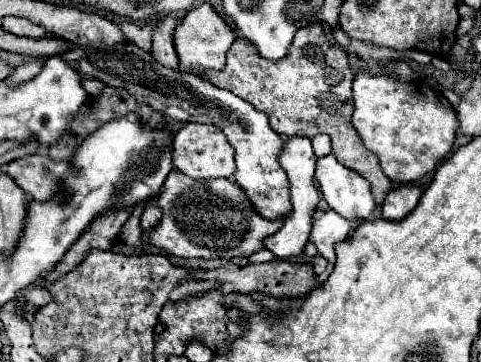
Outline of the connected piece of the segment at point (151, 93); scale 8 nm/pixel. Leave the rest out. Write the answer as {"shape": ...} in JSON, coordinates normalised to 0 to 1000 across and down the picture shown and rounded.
{"shape":[[[270,116],[241,122],[233,133],[179,133],[179,149],[154,171],[154,182],[166,193],[166,204],[212,221],[225,238],[266,243],[287,282],[312,287],[345,326],[453,348],[491,420],[495,470],[486,475],[486,503],[507,525],[528,580],[553,608],[582,608],[607,586],[603,503],[578,448],[590,392],[578,365],[561,354],[557,320],[532,304],[520,282],[486,265],[478,249],[437,238],[432,221],[407,204],[341,188],[316,160],[312,144],[295,144]]]}

